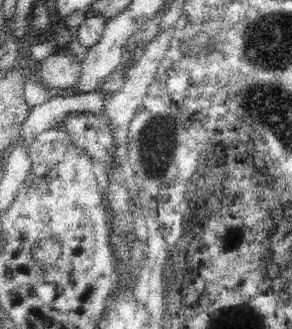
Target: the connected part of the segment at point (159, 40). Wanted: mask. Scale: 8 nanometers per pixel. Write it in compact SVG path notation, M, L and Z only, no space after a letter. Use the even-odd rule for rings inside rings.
M175 23L167 30L160 30L160 32L148 42L136 58L136 62L132 68L125 70L126 81L123 86L117 91L109 93L104 102L104 109L102 117L106 121L106 125L111 129L112 141L114 148L121 151L127 140L129 124L135 113L141 108L140 104L142 98L147 94L149 85L153 82L158 71L158 66L161 60L164 59L165 53L170 45L171 37L173 36Z

